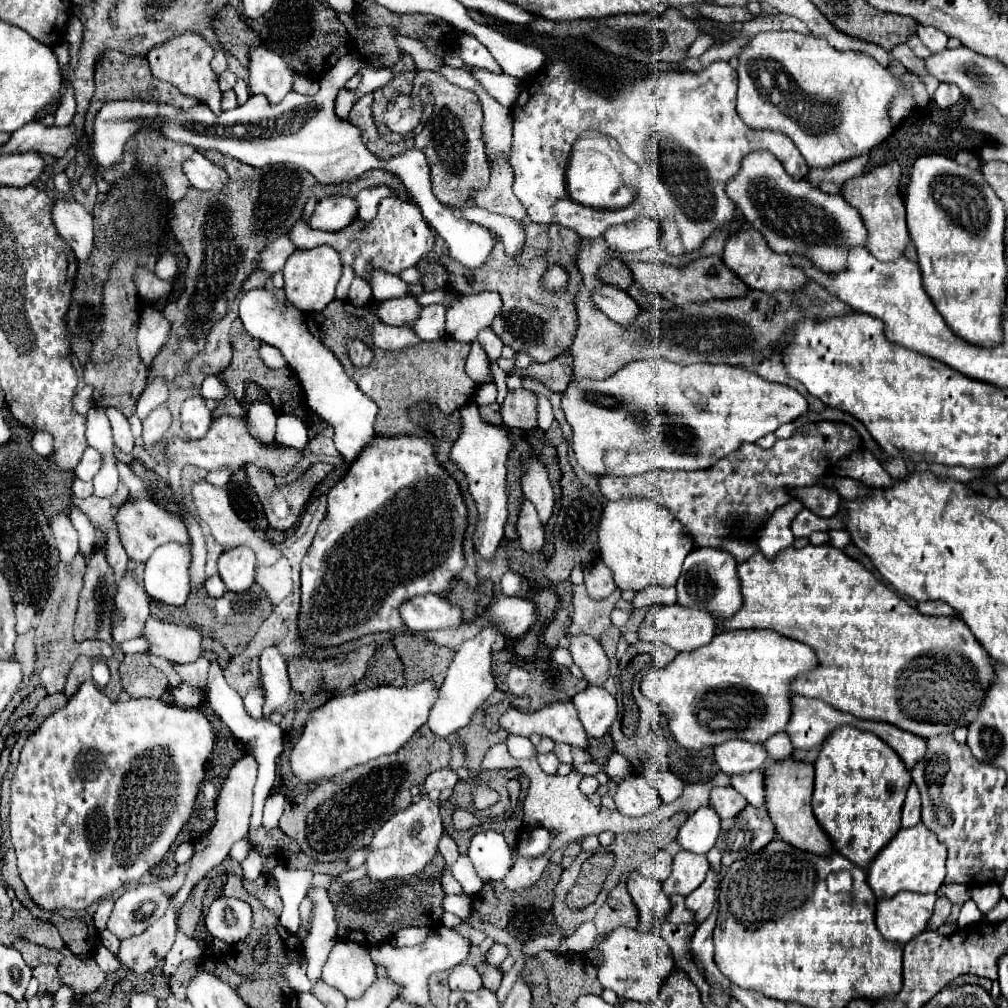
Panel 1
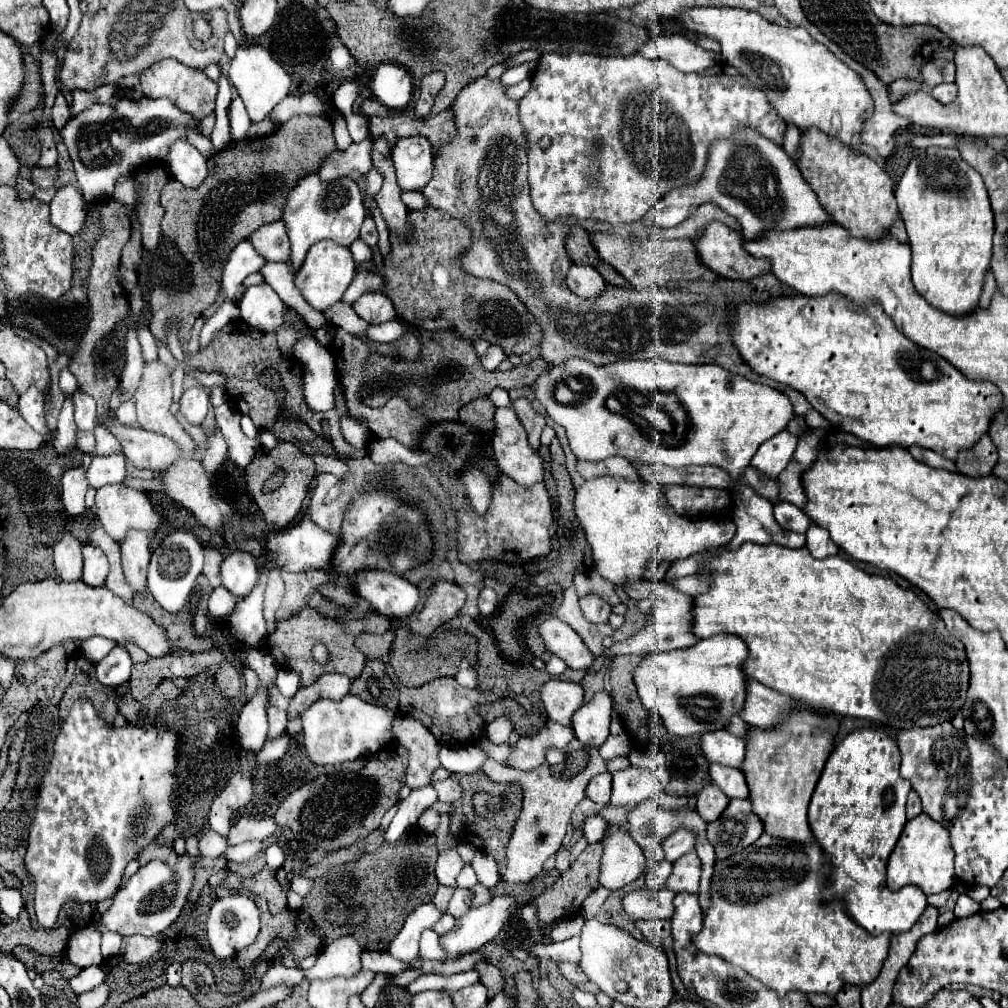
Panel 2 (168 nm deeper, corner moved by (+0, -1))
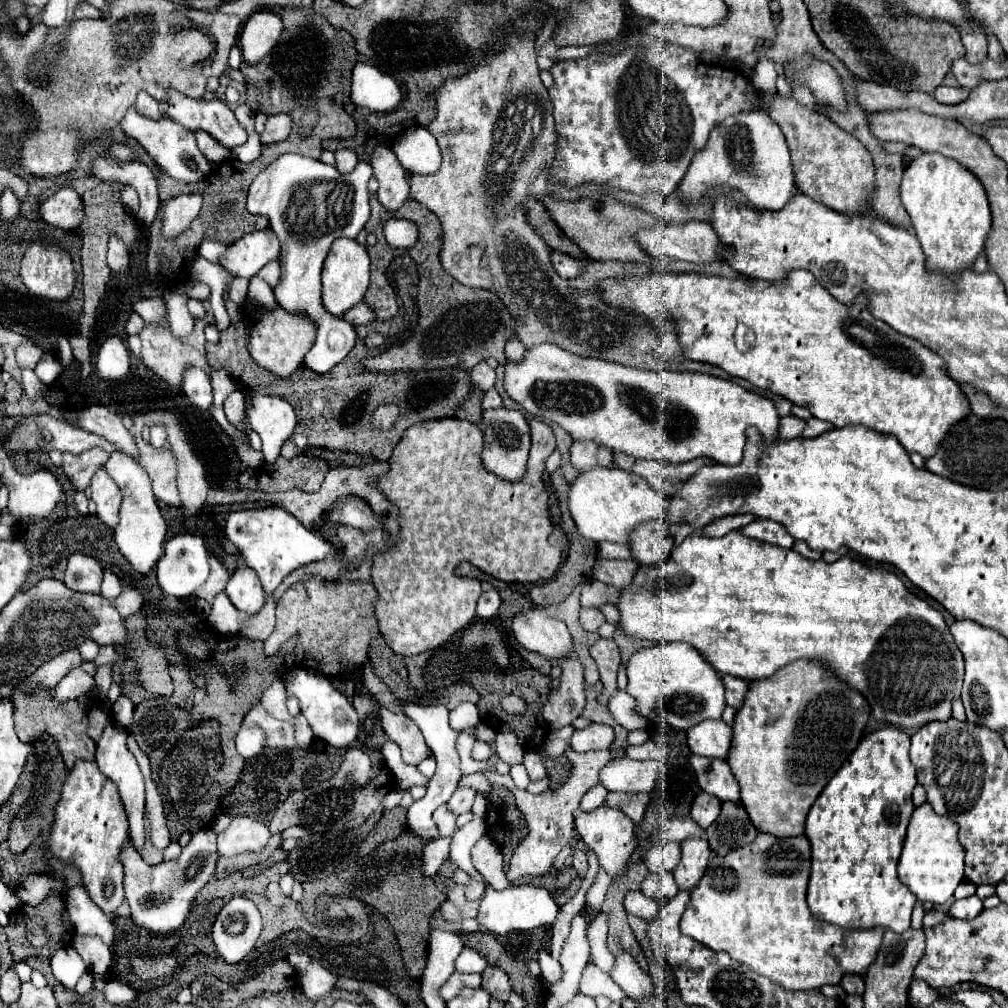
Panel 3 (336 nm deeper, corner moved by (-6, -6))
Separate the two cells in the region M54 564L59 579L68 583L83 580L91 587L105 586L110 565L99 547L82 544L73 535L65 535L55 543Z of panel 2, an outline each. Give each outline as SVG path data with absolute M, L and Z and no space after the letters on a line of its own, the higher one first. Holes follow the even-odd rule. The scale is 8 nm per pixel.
M65 535L55 543L54 564L59 579L68 583L82 580L84 560L82 543L73 535Z
M88 542L82 544L82 555L84 560L83 582L91 587L105 586L110 565L103 551Z

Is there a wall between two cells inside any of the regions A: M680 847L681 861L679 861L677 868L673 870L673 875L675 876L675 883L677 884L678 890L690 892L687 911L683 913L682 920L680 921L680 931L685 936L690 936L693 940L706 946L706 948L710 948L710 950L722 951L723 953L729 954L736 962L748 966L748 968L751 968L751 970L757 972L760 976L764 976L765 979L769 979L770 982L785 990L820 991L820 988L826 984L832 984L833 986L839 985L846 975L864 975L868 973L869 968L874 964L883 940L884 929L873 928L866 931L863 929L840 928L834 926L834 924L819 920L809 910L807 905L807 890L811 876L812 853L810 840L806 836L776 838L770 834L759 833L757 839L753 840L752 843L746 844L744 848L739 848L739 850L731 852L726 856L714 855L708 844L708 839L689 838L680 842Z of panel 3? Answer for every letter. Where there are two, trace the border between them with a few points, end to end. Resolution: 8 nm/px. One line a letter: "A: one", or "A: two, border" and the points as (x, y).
A: two, border (713, 854), (707, 860), (707, 866), (697, 886), (690, 893)

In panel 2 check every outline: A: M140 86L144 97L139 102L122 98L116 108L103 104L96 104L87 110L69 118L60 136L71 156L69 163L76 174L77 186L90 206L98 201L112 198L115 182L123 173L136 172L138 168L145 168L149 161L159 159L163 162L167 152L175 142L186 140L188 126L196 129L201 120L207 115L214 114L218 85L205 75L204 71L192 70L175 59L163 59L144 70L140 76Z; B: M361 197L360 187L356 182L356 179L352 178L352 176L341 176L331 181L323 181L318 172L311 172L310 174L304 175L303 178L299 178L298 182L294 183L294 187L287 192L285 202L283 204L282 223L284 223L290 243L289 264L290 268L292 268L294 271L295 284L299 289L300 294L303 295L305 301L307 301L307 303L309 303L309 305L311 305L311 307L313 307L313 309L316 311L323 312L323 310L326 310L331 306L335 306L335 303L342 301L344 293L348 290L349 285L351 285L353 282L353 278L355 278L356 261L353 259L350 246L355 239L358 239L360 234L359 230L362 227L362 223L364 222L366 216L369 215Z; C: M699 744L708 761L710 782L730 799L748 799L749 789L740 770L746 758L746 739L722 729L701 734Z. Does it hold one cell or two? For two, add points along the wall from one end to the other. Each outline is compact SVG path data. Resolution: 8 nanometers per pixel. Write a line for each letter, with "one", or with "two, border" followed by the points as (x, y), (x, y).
A: two, border (144, 97), (166, 97), (180, 110), (188, 112), (200, 121)
B: two, border (349, 246), (335, 239), (325, 238), (319, 240), (308, 249), (302, 265), (294, 272)
C: two, border (708, 762), (724, 765), (739, 768)

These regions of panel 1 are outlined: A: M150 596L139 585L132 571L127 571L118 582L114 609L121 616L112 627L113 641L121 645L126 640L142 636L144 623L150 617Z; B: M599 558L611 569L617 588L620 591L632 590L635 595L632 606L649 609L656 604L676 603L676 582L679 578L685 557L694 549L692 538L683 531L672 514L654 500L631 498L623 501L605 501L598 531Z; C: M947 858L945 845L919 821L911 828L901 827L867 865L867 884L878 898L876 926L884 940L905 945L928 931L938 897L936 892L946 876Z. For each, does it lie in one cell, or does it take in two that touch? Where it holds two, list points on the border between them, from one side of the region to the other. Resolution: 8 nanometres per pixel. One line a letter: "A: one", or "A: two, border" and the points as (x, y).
A: one
B: two, border (675, 587), (663, 587), (653, 584), (635, 593)
C: two, border (935, 893), (919, 893), (904, 890), (899, 891), (893, 896), (878, 899)

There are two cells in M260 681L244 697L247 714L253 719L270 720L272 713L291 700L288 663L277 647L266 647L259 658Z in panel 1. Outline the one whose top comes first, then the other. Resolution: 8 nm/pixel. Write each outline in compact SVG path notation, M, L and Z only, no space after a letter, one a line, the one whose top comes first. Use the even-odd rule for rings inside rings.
M266 647L259 658L260 682L264 693L262 720L270 720L272 713L291 700L291 681L288 663L281 657L277 647Z
M258 681L244 697L244 706L247 714L253 719L262 719L262 709L264 708L264 693L262 682Z

